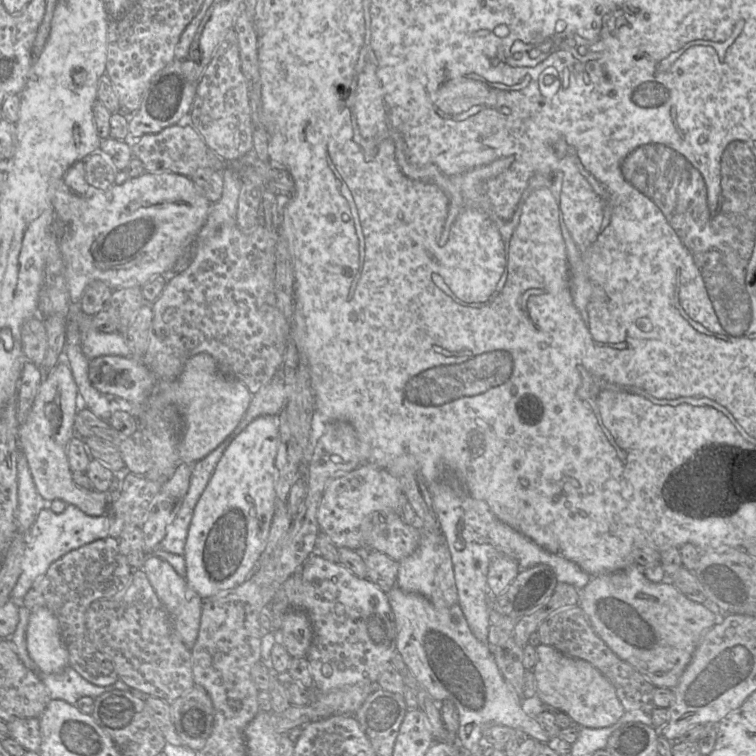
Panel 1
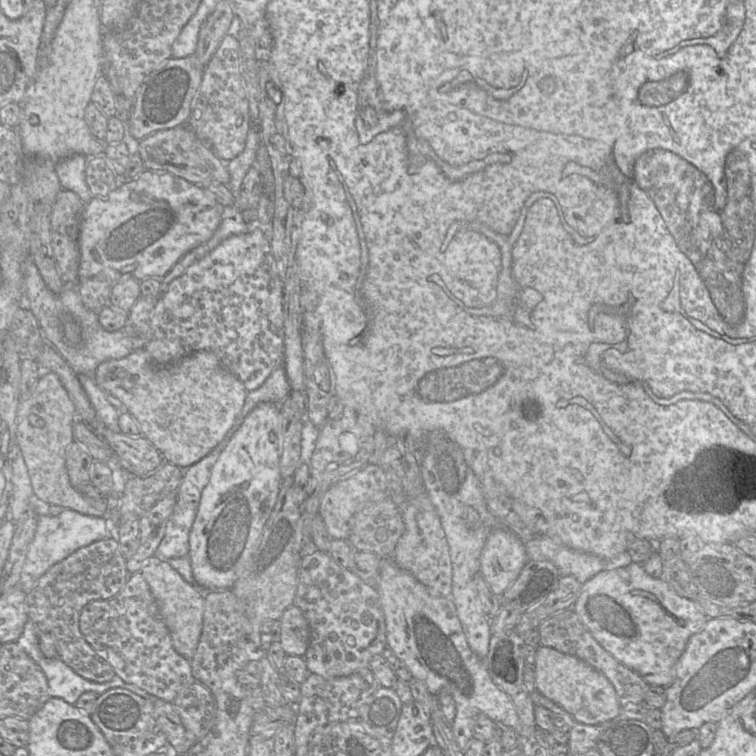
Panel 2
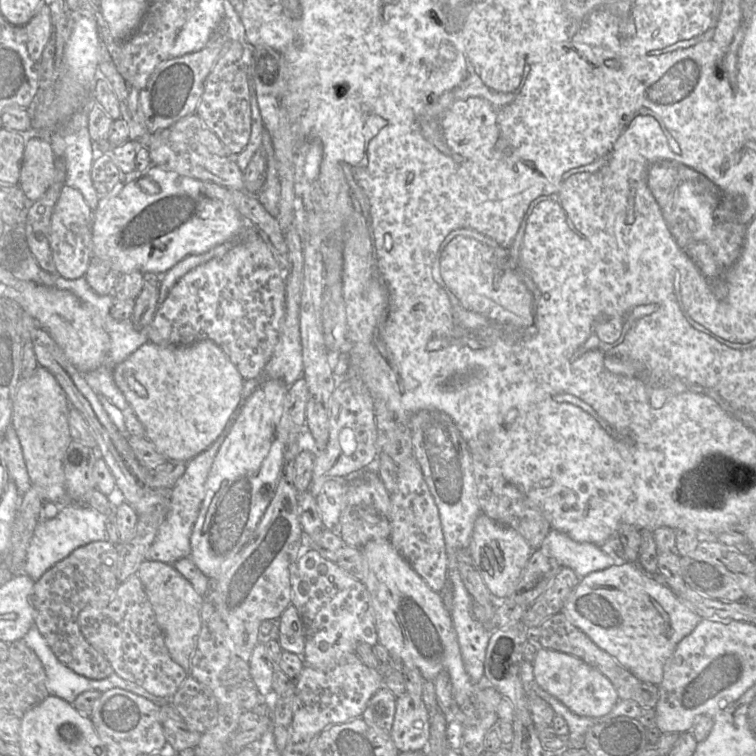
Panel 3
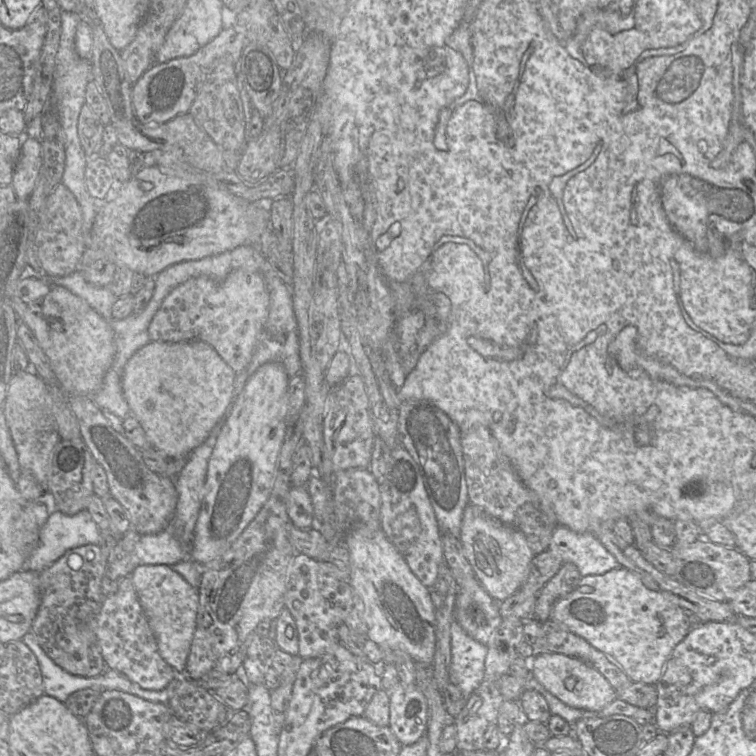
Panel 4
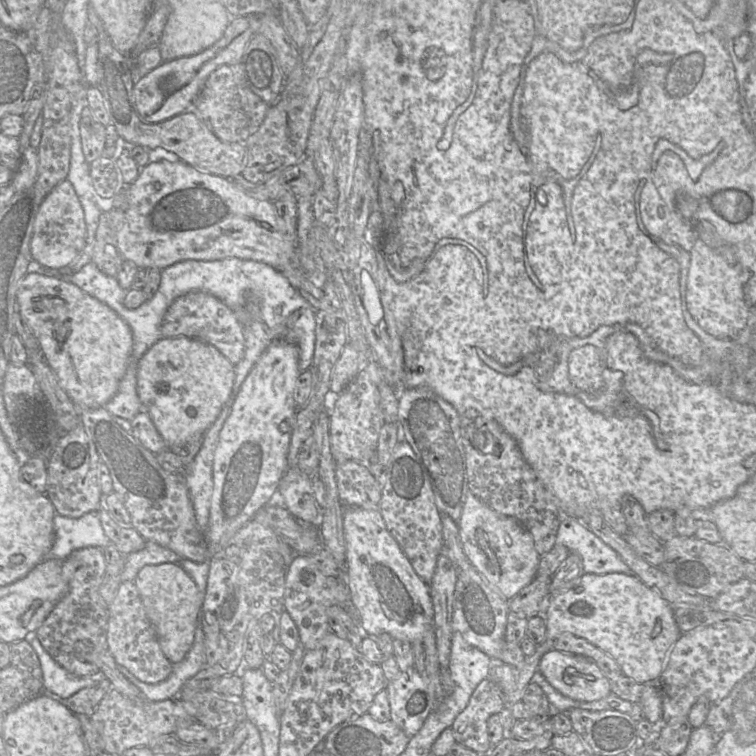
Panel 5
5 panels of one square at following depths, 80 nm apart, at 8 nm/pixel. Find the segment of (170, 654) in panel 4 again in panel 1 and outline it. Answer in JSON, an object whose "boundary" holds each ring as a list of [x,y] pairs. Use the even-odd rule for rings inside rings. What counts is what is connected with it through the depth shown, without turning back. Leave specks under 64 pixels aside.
{"boundary":[[[148,555],[141,569],[170,615],[180,639],[188,649],[192,650],[199,633],[204,600],[189,587],[186,579],[180,576],[167,561],[156,555]]]}

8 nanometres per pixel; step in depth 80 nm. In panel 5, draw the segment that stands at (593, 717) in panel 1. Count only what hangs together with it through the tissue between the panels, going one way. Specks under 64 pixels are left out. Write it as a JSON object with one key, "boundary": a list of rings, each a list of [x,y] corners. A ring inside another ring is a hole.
{"boundary":[[[552,649],[540,660],[538,671],[561,694],[591,702],[608,696],[609,679],[590,658]]]}

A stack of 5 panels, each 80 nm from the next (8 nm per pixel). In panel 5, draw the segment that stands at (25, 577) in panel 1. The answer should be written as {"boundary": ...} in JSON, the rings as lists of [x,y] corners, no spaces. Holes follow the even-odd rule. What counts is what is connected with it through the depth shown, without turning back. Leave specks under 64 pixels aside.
{"boundary":[[[97,511],[88,512],[79,518],[56,514],[53,518],[53,530],[53,544],[47,557],[61,561],[75,550],[87,547],[102,549],[110,543]]]}

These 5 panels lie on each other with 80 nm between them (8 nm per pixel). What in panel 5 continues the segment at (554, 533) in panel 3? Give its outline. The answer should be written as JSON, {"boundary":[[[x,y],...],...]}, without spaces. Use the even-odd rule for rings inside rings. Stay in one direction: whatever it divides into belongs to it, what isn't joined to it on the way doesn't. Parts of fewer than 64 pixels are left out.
{"boundary":[[[562,514],[556,544],[564,545],[570,553],[580,556],[585,573],[634,574],[613,548],[604,543],[577,518]]]}

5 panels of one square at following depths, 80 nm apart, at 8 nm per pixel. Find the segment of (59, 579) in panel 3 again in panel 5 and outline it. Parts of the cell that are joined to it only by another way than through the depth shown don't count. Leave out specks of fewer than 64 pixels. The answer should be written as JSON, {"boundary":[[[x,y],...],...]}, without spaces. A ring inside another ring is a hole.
{"boundary":[[[87,547],[73,551],[62,561],[62,575],[67,582],[68,591],[36,631],[36,637],[51,658],[76,677],[89,677],[100,672],[95,664],[76,658],[74,647],[78,641],[89,641],[95,651],[108,651],[106,632],[109,605],[99,593],[105,570],[102,549]]]}

